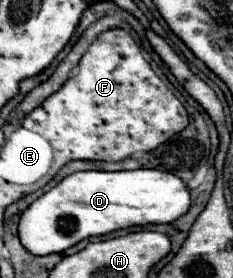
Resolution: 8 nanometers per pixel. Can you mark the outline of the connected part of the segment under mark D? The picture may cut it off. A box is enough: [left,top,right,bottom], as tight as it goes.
[18,169,190,255]

